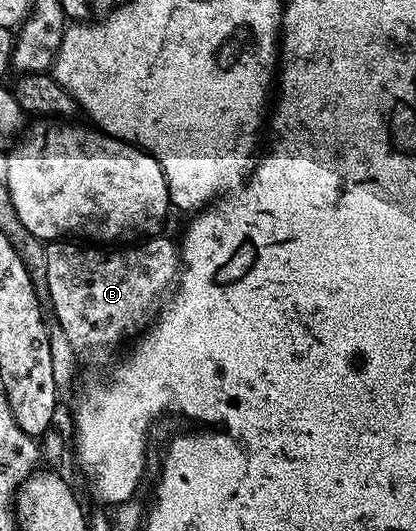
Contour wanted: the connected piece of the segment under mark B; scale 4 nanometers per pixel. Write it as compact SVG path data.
M166 234L149 237L133 246L115 247L118 248L115 252L105 252L102 248L105 247L87 246L66 238L52 240L45 245L44 292L50 295L50 304L54 307L53 319L58 320L74 351L83 357L102 356L109 348L116 347L125 336L132 335L137 328L145 329L159 307L158 299L166 291L171 291L172 285L180 276L180 248Z

